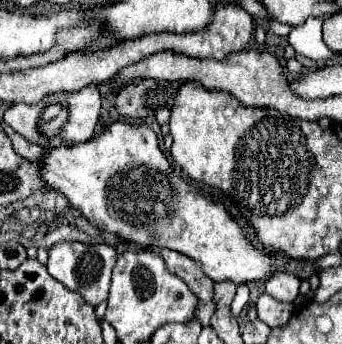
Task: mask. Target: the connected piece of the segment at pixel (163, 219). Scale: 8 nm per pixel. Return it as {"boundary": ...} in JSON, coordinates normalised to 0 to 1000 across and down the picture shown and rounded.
{"boundary":[[[336,352],[266,410],[219,416],[208,427],[161,427],[102,474],[114,480],[120,520],[143,532],[143,544],[178,555],[202,578],[202,590],[231,608],[243,631],[284,666],[330,677],[360,701],[406,706],[418,718],[535,730],[547,747],[582,759],[599,799],[623,817],[681,817],[687,828],[751,823],[763,811],[775,817],[810,788],[845,788],[886,817],[927,794],[921,759],[857,753],[833,735],[781,735],[769,718],[757,718],[740,689],[728,689],[716,666],[670,625],[652,590],[635,590],[629,578],[594,567],[553,520],[541,520],[541,503],[488,462],[488,451],[465,427],[453,381],[424,358],[383,363],[365,352]]]}

